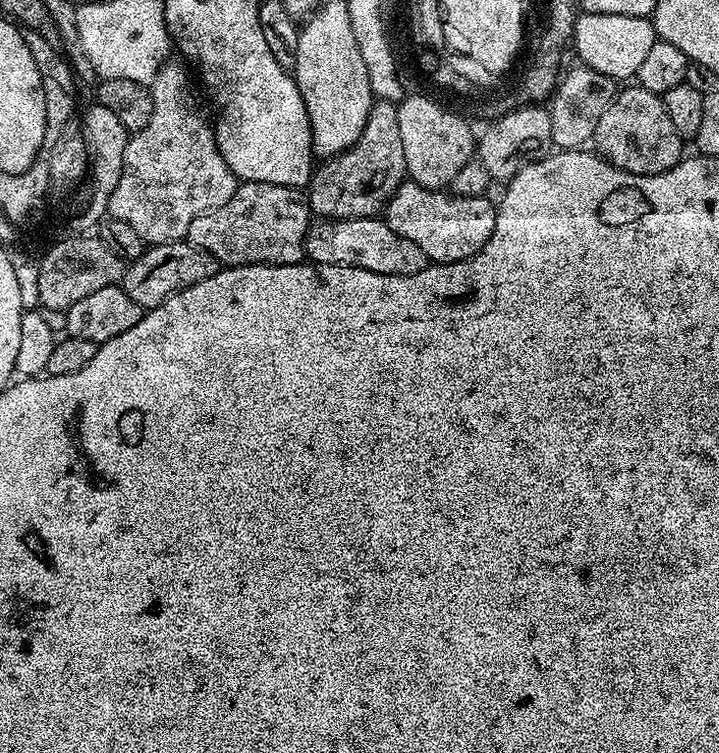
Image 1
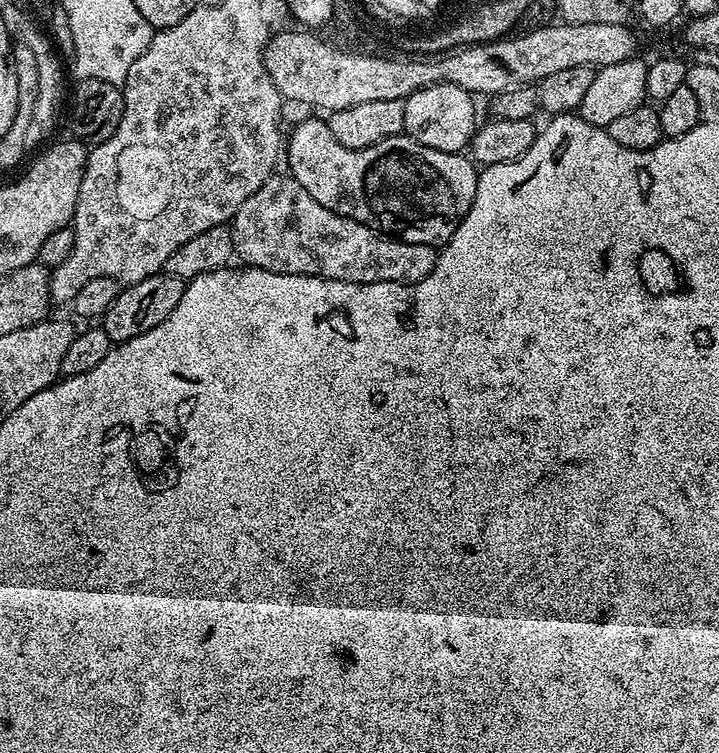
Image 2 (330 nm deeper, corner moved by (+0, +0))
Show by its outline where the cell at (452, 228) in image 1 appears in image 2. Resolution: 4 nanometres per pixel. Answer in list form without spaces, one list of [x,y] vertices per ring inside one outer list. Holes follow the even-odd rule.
[[[323,119],[304,120],[293,130],[292,137],[286,140],[286,164],[287,160],[290,175],[314,202],[322,202],[326,210],[354,218],[385,236],[415,244],[447,244],[460,219],[470,210],[476,193],[478,168],[467,155],[422,146],[407,134],[391,136],[369,148],[347,148],[330,134]]]

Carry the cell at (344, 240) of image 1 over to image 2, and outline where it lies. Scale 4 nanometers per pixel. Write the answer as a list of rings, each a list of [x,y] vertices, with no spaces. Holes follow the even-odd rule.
[[[273,174],[232,217],[232,250],[237,261],[250,268],[278,274],[324,276],[355,284],[394,282],[416,284],[425,280],[436,265],[437,249],[385,236],[349,216],[326,210],[314,202],[290,174]]]

